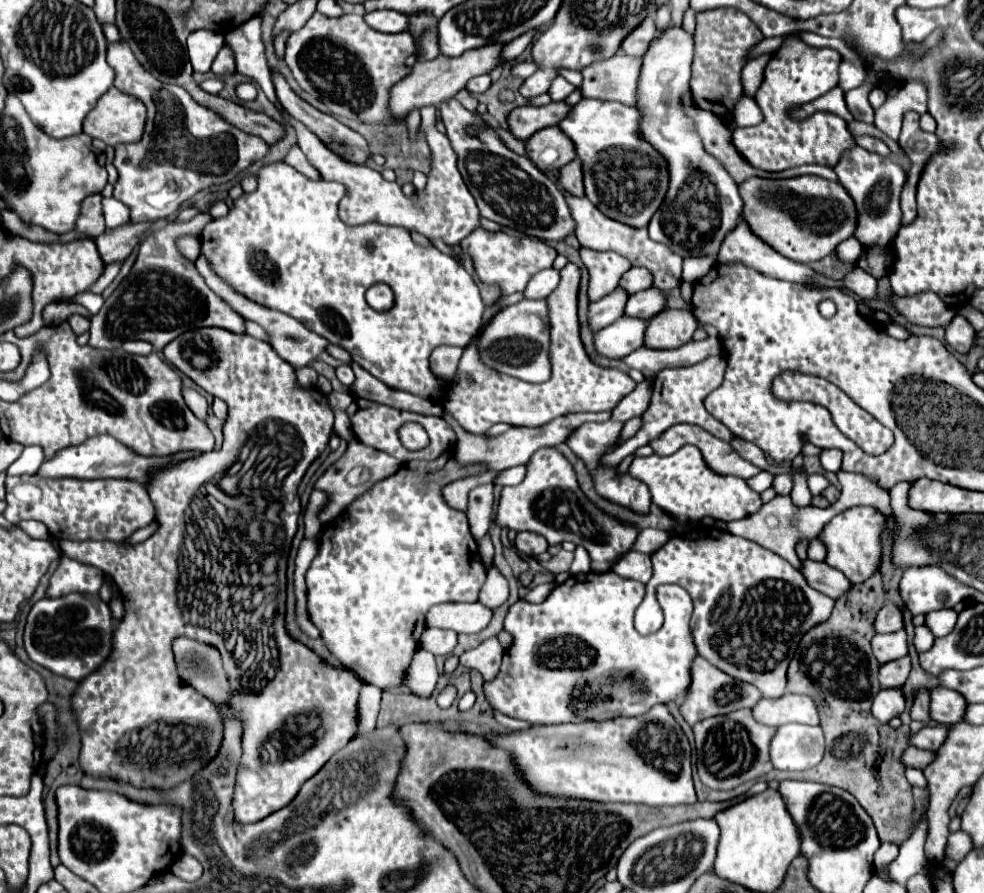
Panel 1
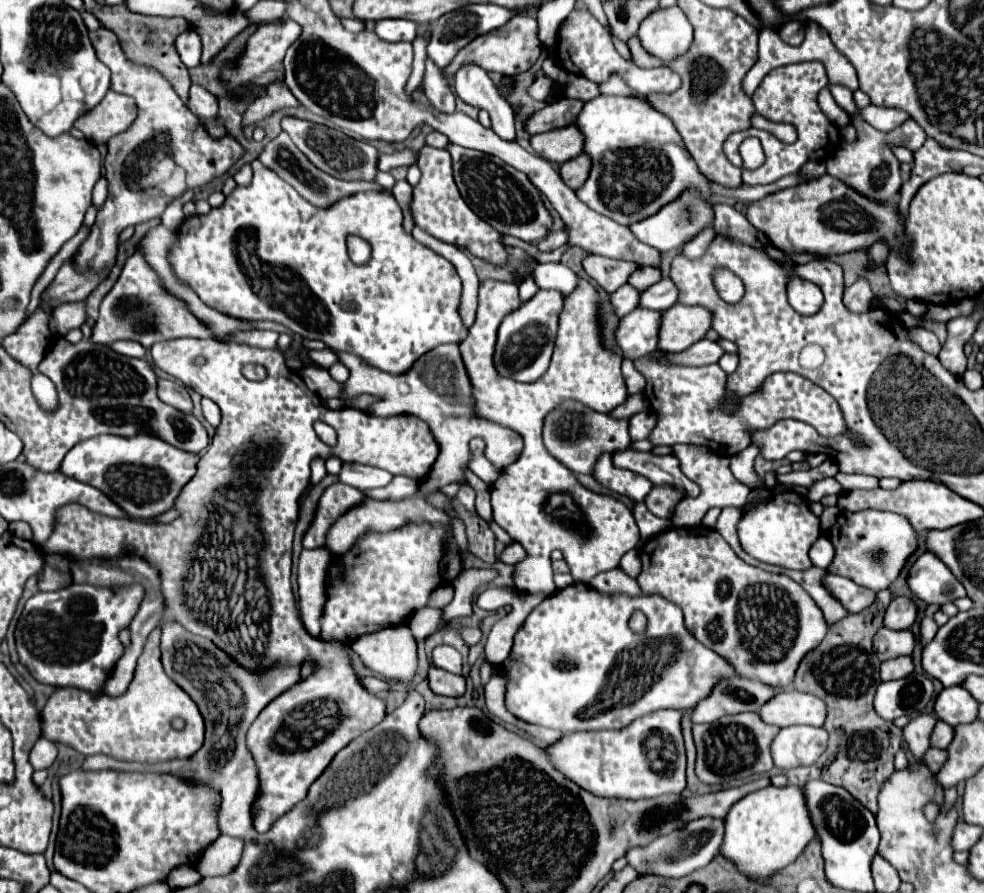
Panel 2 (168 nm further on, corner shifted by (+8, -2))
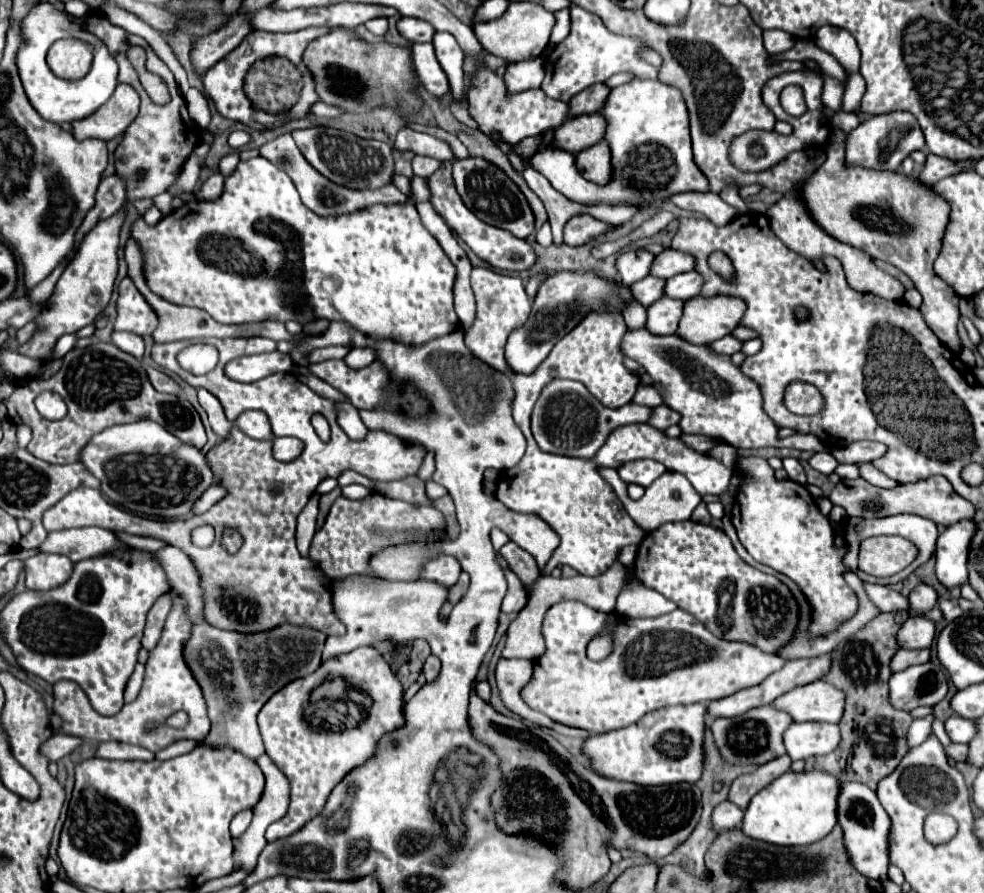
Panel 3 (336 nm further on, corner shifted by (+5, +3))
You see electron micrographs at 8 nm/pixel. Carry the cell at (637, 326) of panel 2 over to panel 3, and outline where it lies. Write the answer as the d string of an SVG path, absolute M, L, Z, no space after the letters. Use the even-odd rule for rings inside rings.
M663 296L661 300L653 302L647 308L647 330L651 330L651 334L659 334L659 336L667 336L667 334L675 334L677 326L679 326L679 318L681 318L681 300Z

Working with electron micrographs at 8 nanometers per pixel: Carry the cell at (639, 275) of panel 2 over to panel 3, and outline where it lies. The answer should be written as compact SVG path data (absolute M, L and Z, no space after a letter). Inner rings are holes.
M667 248L659 256L655 256L655 262L651 266L651 274L659 278L671 278L683 272L691 272L695 266L695 258L687 252Z

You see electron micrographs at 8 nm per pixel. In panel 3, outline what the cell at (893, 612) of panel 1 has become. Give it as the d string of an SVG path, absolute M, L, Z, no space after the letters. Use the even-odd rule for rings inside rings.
M919 584L911 590L909 602L911 602L911 614L913 616L923 616L923 612L927 612L935 606L937 592L929 584Z

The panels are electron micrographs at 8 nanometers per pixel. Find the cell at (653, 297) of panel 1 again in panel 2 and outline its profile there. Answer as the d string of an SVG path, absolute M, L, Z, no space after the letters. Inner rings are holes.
M662 279L640 293L638 307L648 307L652 311L666 311L676 303L676 299L678 299L678 289L672 283L672 279Z

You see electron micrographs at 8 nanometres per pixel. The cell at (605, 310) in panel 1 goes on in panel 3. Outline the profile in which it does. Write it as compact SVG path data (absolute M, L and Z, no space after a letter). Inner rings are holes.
M647 276L639 282L635 282L631 286L631 292L635 296L635 300L639 304L643 304L645 308L651 306L655 300L659 300L665 294L665 278L655 278L655 276Z

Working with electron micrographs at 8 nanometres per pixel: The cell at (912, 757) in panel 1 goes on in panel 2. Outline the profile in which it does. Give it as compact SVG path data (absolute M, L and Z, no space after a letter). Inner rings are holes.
M928 749L924 753L924 759L922 759L922 763L926 767L930 767L932 773L936 773L942 767L944 761L946 761L946 751L942 751L942 749Z

